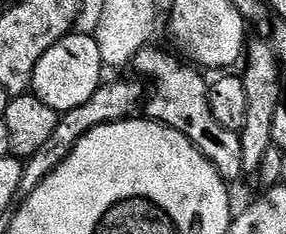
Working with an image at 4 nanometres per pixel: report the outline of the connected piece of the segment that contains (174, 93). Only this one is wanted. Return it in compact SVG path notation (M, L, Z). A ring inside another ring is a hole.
M153 48L140 50L133 62L133 69L140 73L138 76L144 82L151 81L149 96L145 101L146 116L185 135L185 139L189 139L189 143L193 143L193 147L197 147L197 151L201 151L201 155L213 163L224 181L234 183L238 177L242 178L241 139L238 133L229 131L229 127L221 127L221 123L217 123L217 118L213 116L213 107L209 107L207 94L208 78L203 78L204 74L194 64L184 63L178 56L170 57L165 50Z

